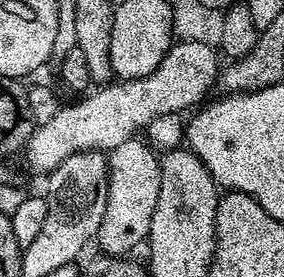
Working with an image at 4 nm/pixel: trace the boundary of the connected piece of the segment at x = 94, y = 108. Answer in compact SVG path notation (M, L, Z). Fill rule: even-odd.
M198 41L173 42L166 57L162 57L162 65L158 65L154 73L97 86L91 93L77 98L80 99L77 103L69 107L61 106L50 121L37 126L26 140L29 165L36 171L50 173L62 165L66 157L79 151L111 152L113 147L143 132L155 118L163 114L191 112L204 101L204 94L212 86L217 86L222 70L219 58L221 56L217 48L210 44L200 44Z

